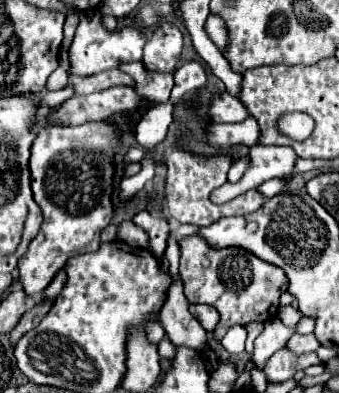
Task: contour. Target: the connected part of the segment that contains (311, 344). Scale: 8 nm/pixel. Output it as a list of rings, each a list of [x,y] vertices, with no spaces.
[[[295,333],[295,335],[287,341],[287,345],[285,345],[285,349],[289,349],[289,351],[291,351],[291,353],[295,353],[295,355],[315,353],[319,347],[321,347],[321,343],[317,341],[317,337],[315,337],[313,333],[311,333],[311,335]]]

